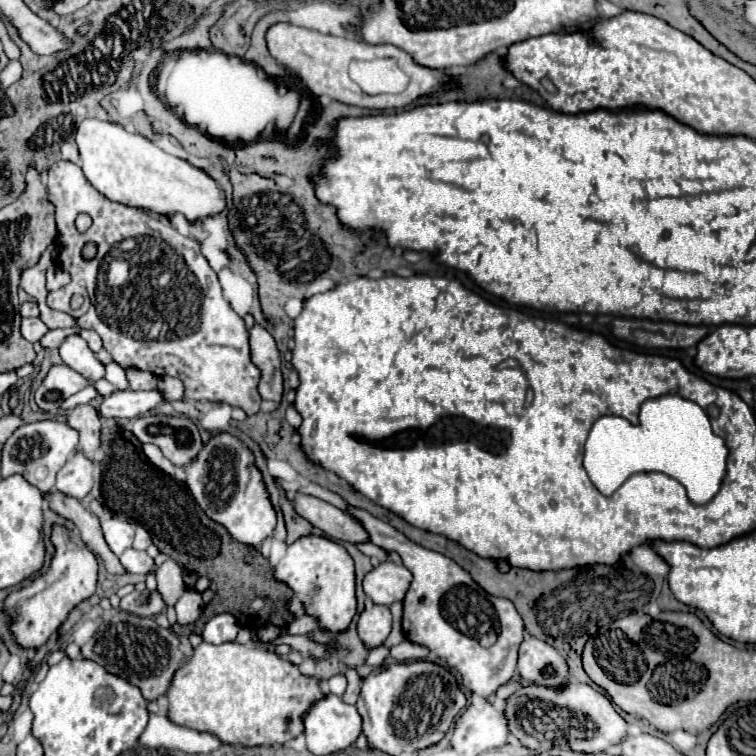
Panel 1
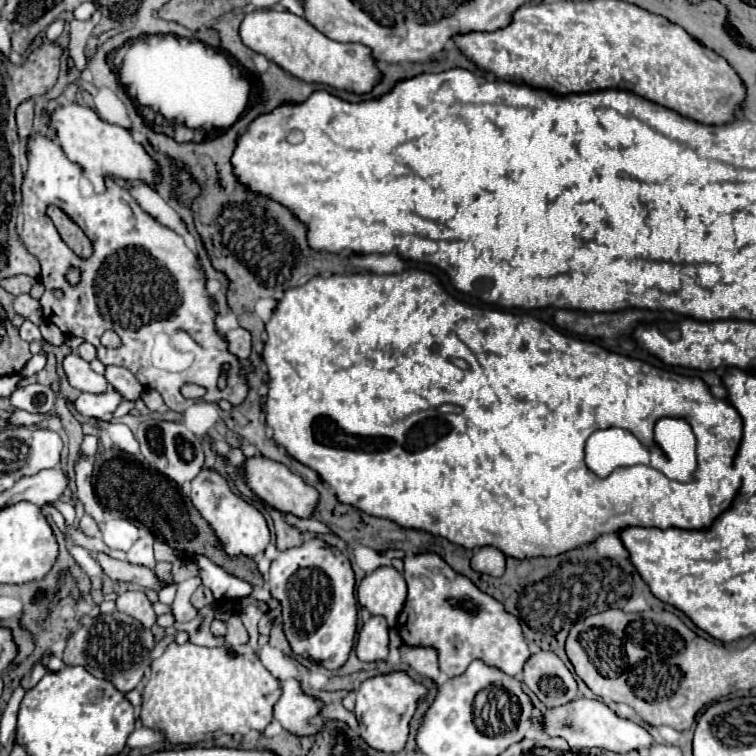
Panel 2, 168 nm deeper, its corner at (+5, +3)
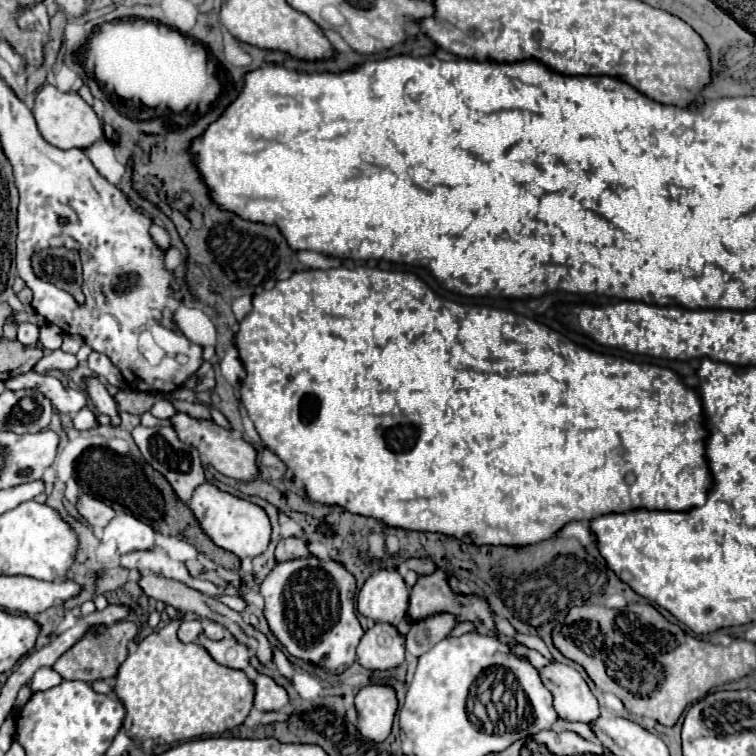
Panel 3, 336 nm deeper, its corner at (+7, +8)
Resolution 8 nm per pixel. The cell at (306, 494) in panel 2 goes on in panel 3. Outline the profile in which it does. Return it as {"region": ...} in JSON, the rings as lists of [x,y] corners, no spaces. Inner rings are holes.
{"region":[[[176,412],[174,416],[168,418],[168,422],[174,428],[174,432],[178,434],[178,438],[184,444],[190,444],[192,448],[196,448],[198,454],[202,456],[202,460],[206,460],[206,464],[210,464],[220,474],[236,478],[236,480],[246,480],[246,482],[252,480],[252,476],[256,476],[256,450],[252,448],[252,444],[248,444],[242,438],[240,432],[222,428],[212,420],[192,418],[186,412]]]}

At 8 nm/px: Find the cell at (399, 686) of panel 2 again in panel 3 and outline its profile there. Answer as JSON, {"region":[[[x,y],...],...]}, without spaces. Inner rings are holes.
{"region":[[[364,686],[356,696],[360,734],[372,742],[386,740],[396,708],[396,694],[390,686]]]}

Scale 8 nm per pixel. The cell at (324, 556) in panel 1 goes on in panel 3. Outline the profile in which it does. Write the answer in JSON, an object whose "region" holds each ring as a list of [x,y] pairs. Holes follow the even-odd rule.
{"region":[[[300,558],[300,560],[288,560],[284,564],[278,562],[274,566],[274,570],[260,584],[260,594],[266,602],[264,616],[268,620],[272,634],[292,656],[320,666],[326,674],[342,674],[348,666],[354,664],[356,646],[364,634],[354,612],[356,580],[338,562],[328,562],[324,566],[314,566],[314,564],[316,564],[314,558]]]}

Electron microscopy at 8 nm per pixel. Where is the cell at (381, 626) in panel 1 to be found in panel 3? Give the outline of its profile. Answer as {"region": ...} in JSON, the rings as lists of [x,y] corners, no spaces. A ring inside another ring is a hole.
{"region":[[[374,624],[374,628],[366,630],[358,644],[358,662],[370,670],[392,670],[404,662],[406,654],[406,638],[392,624]]]}

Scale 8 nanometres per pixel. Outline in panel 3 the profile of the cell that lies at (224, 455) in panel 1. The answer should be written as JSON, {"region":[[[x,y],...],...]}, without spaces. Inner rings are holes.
{"region":[[[204,482],[200,484],[200,488],[196,488],[188,506],[196,516],[196,520],[200,522],[202,530],[210,536],[210,540],[216,546],[236,554],[238,558],[256,558],[270,544],[270,520],[266,512],[248,500],[242,500],[218,490],[210,482]]]}

